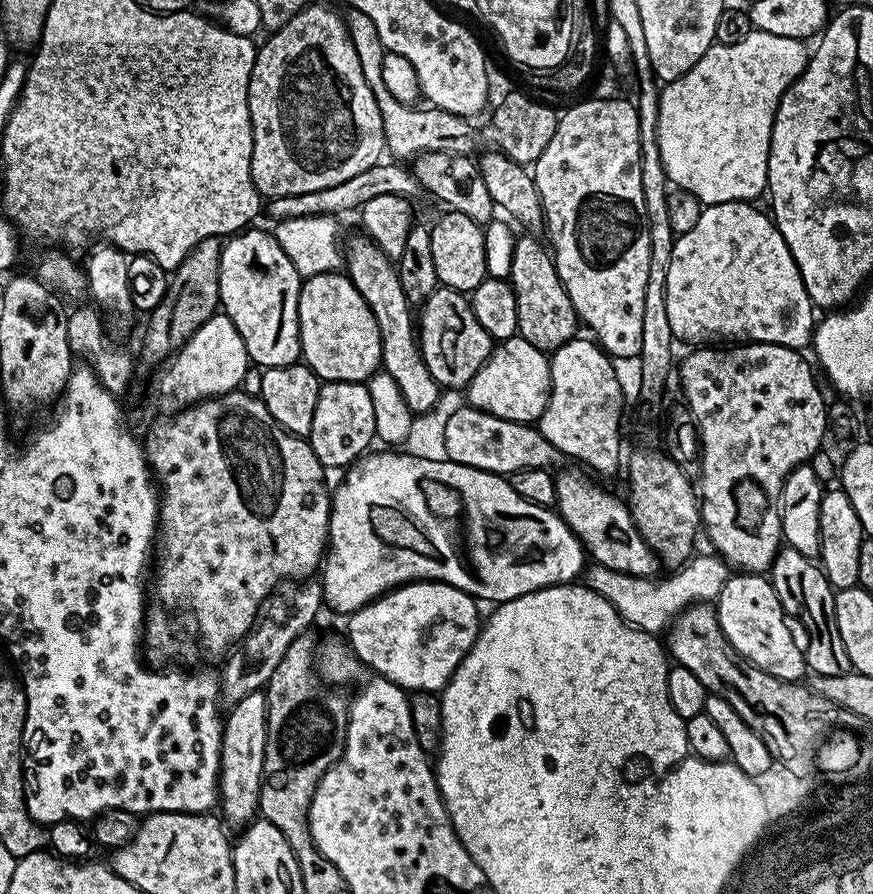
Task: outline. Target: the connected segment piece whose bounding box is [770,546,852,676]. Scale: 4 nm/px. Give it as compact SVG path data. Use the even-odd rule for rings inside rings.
M784 546L771 566L770 579L785 613L797 625L800 623L808 635L808 644L806 640L804 648L807 671L816 676L845 676L851 672L852 663L846 654L846 646L842 646L842 634L838 634L836 592L832 583L824 577L819 563L792 547Z

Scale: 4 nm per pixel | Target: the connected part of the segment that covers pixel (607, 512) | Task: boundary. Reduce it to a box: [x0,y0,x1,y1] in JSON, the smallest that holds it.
[555,468,658,577]

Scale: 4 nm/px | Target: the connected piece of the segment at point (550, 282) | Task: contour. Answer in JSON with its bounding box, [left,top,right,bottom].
[510,235,578,354]

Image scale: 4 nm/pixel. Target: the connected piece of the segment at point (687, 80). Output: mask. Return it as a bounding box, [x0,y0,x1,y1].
[656,30,810,206]

